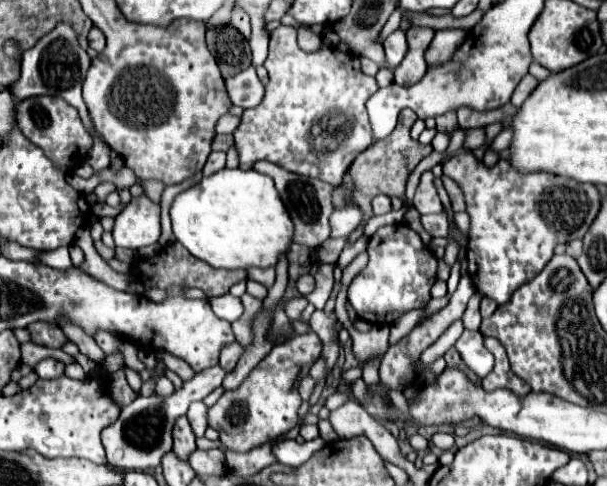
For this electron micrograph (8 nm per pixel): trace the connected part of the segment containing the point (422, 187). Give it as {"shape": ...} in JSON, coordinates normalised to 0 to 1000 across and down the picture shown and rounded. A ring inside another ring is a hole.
{"shape":[[[700,352],[694,360],[694,372],[687,381],[684,405],[680,405],[680,426],[697,442],[697,438],[727,438],[730,422],[723,414],[720,389],[713,381],[713,356]]]}

